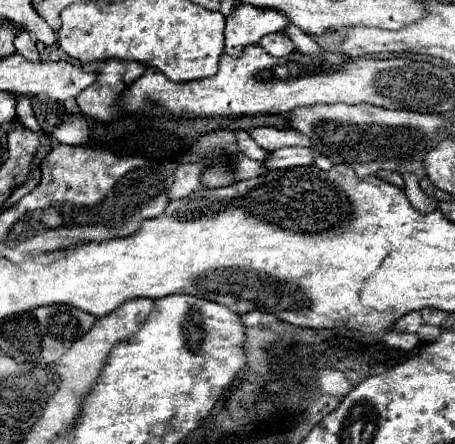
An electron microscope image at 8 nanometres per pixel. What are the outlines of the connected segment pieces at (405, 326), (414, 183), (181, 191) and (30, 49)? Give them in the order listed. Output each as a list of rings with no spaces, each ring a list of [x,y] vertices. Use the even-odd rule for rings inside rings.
[[[408,312],[408,314],[404,314],[404,318],[400,318],[394,324],[394,330],[398,328],[398,330],[406,330],[406,332],[416,332],[420,326],[422,326],[420,312]]]
[[[406,172],[406,174],[402,174],[402,178],[404,178],[404,192],[406,192],[410,204],[416,210],[420,210],[420,212],[432,212],[432,210],[438,208],[438,200],[426,196],[426,192],[418,184],[418,176],[416,174]]]
[[[196,162],[196,164],[182,164],[176,168],[176,180],[172,184],[172,188],[168,190],[170,200],[178,200],[184,196],[190,196],[192,192],[200,190],[200,174],[204,172],[204,164]]]
[[[24,28],[16,34],[16,50],[18,50],[18,54],[22,54],[28,60],[38,60],[36,42],[30,38],[28,30],[24,30]]]

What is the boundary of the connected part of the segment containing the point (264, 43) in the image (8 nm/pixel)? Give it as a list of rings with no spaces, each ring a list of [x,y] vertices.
[[[280,32],[264,36],[264,38],[260,40],[260,46],[266,48],[266,50],[268,50],[272,56],[276,56],[276,58],[282,58],[282,56],[286,56],[286,54],[290,54],[290,52],[296,50],[294,42],[292,42],[286,34],[280,34]]]

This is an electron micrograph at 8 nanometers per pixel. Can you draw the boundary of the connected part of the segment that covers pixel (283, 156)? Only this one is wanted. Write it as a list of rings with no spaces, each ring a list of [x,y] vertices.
[[[280,148],[270,152],[270,156],[264,160],[264,166],[268,170],[274,168],[294,168],[294,166],[310,166],[314,162],[312,148]]]

